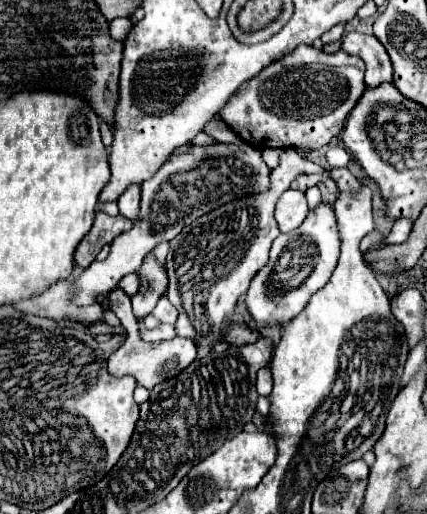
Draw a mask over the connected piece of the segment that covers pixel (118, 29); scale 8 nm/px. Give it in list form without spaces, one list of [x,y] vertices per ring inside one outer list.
[[[116,18],[110,22],[109,32],[113,39],[123,39],[131,27],[133,21],[130,18]]]

